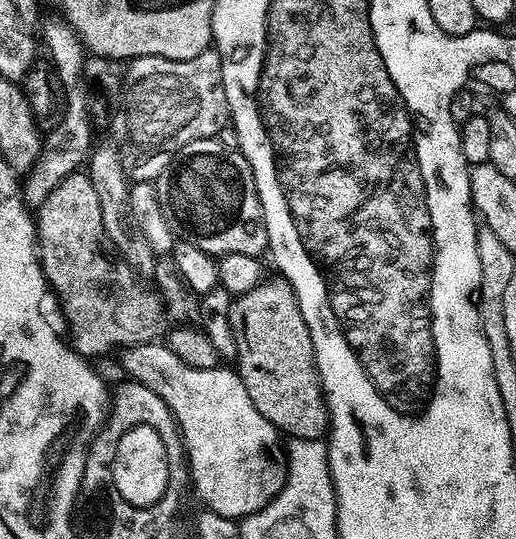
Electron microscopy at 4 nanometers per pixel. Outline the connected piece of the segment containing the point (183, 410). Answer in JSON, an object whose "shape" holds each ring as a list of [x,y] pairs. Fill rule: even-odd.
{"shape":[[[162,341],[129,347],[121,352],[120,361],[133,382],[148,385],[148,389],[152,389],[152,393],[156,393],[156,397],[160,397],[174,414],[178,430],[182,432],[190,482],[209,510],[241,521],[247,515],[264,509],[264,505],[277,497],[286,480],[283,460],[274,456],[280,432],[264,418],[256,405],[252,405],[252,397],[248,397],[248,389],[244,389],[237,370],[225,371],[222,365],[212,369],[192,369],[192,365],[184,365],[184,361],[180,361],[180,357],[176,357],[176,353],[172,353],[169,345]]]}

